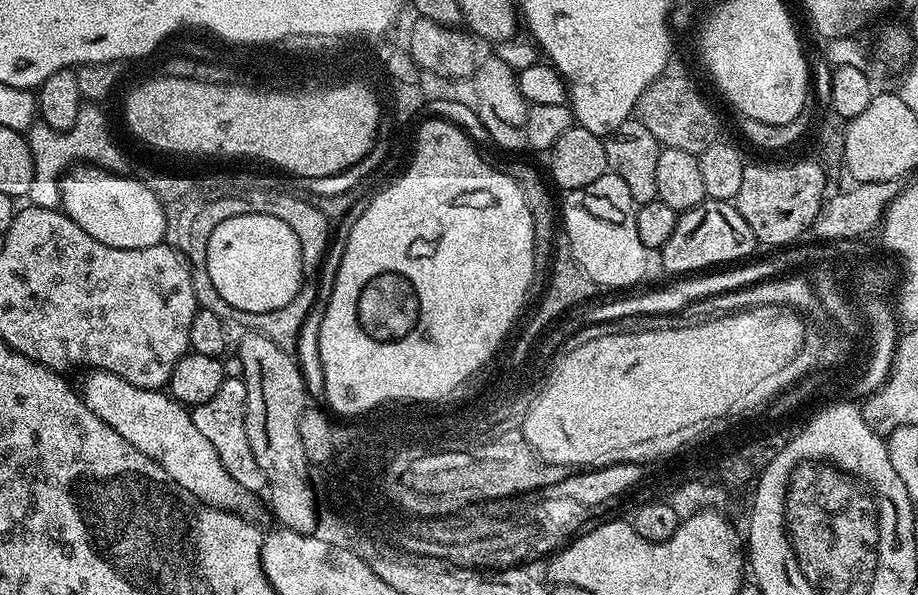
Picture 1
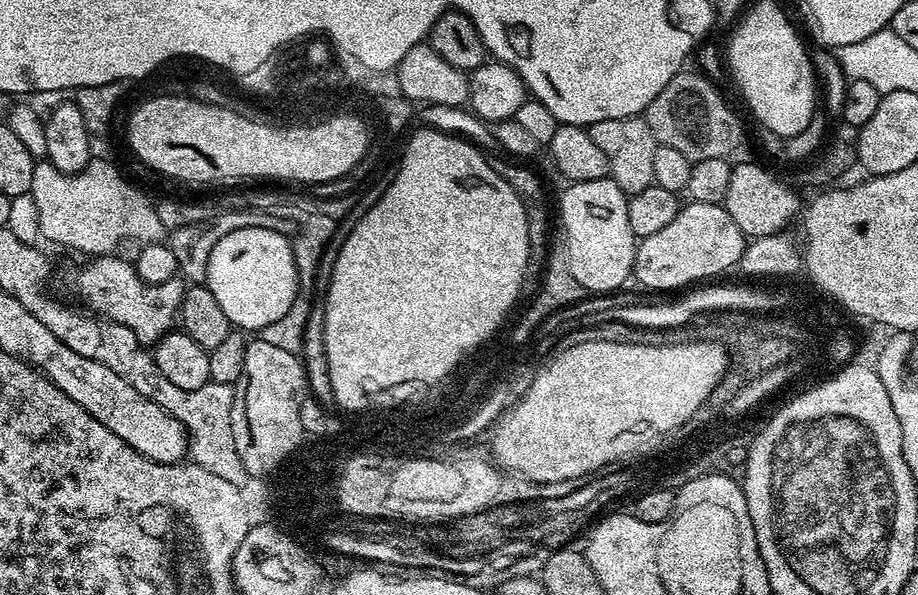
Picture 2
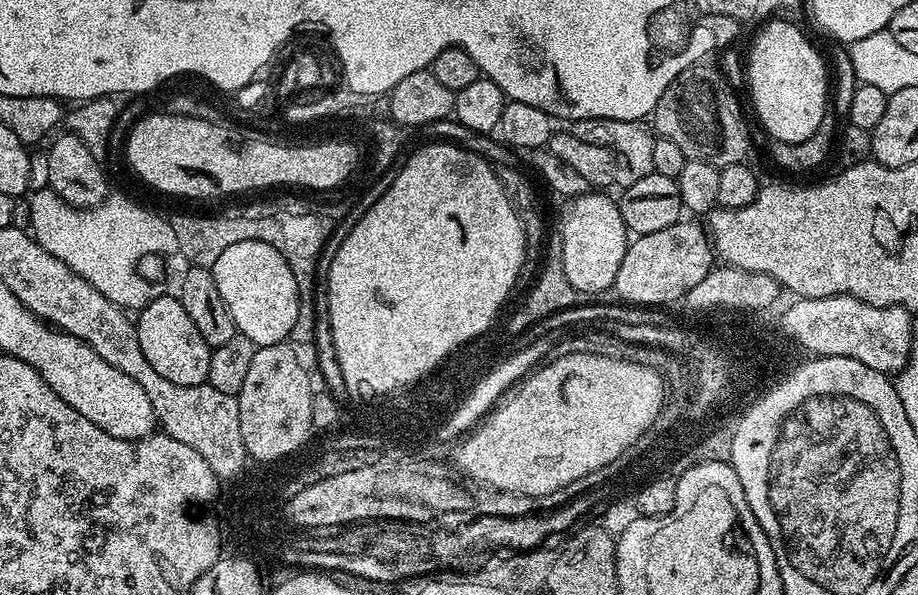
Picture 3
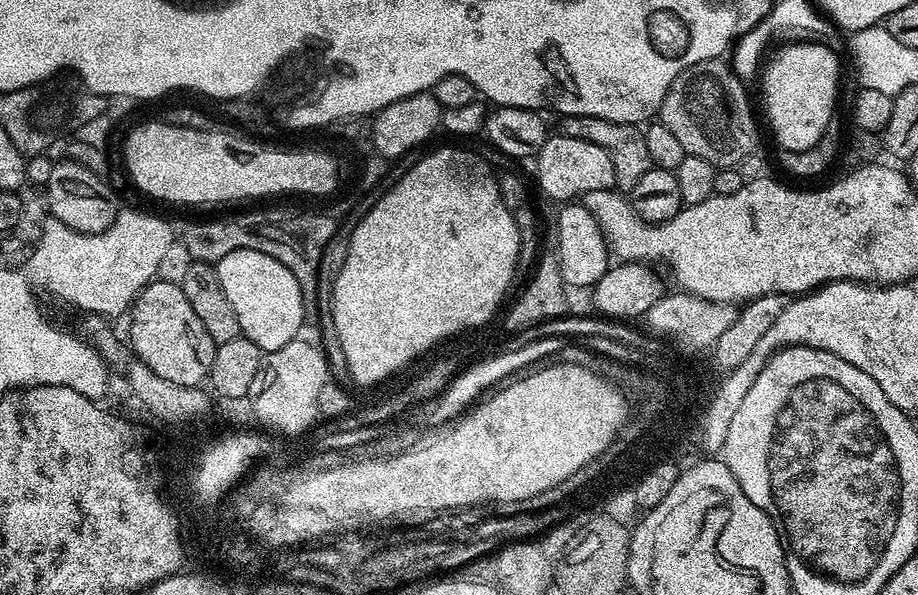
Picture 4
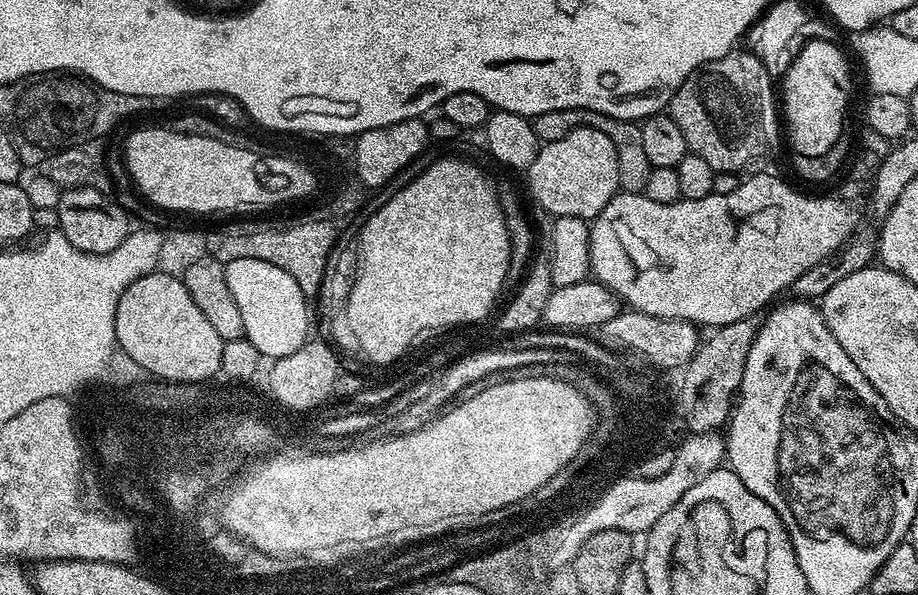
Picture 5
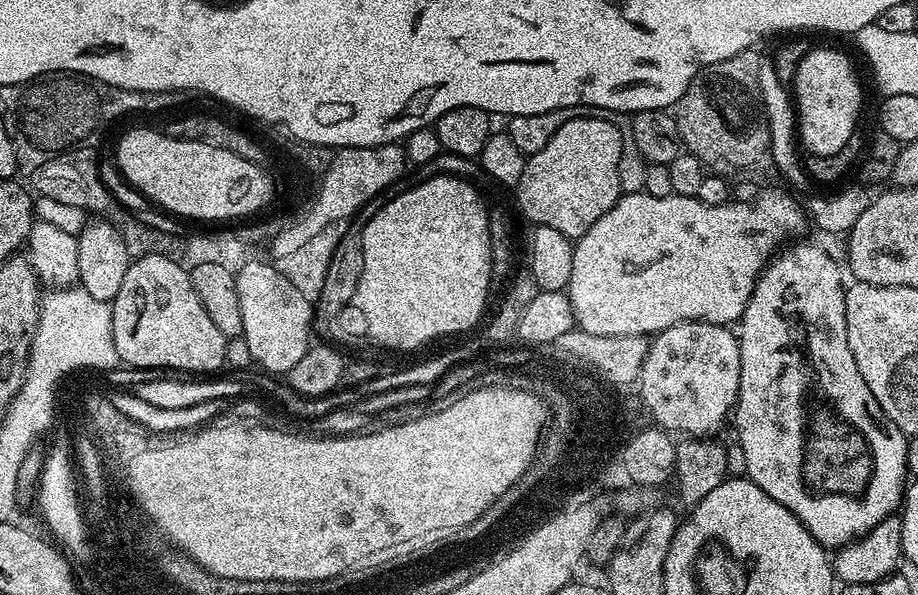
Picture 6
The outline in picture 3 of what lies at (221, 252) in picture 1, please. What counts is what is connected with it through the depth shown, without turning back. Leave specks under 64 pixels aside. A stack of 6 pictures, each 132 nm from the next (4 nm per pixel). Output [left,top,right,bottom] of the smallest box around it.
[211,241,300,346]

